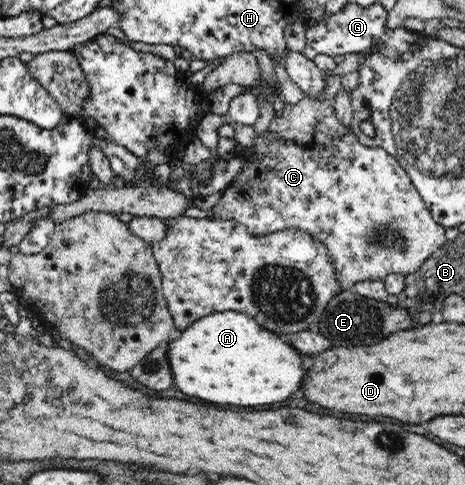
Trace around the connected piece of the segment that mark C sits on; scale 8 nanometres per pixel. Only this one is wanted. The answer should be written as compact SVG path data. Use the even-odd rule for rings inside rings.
M304 93L302 99L295 104L283 102L281 111L274 110L267 132L263 136L256 137L252 147L242 147L241 151L236 150L235 157L241 162L245 162L243 170L238 172L238 176L234 176L234 179L230 180L229 186L222 191L223 194L219 202L208 209L210 211L208 218L235 220L246 226L253 235L272 234L284 229L298 229L312 235L312 238L318 239L324 245L324 248L328 249L329 260L334 268L334 273L336 273L338 287L342 291L352 291L356 283L376 279L382 280L386 275L392 273L400 273L404 276L412 274L420 269L420 266L434 254L433 252L437 248L444 246L448 241L444 236L446 229L432 218L428 207L413 186L409 174L386 150L379 147L364 146L352 133L350 126L340 124L333 100L312 97Z

